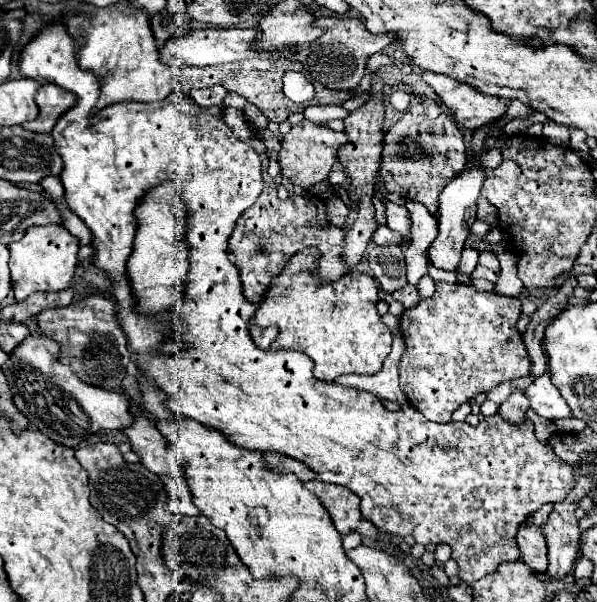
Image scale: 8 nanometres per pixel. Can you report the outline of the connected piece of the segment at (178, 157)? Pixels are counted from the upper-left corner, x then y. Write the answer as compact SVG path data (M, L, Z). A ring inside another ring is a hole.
M45 23L39 33L23 47L21 55L19 55L19 61L17 61L17 67L19 67L19 73L23 77L29 77L29 79L39 79L43 83L53 83L53 85L59 85L67 91L71 91L75 97L77 97L77 105L71 107L69 111L65 111L59 119L57 119L57 125L53 129L53 139L55 139L55 151L61 155L63 159L63 173L61 173L61 181L63 181L63 187L65 187L65 201L67 201L67 207L79 215L87 227L91 229L93 233L93 247L95 247L95 257L93 257L93 263L101 269L107 271L107 275L115 281L113 283L113 297L117 299L117 305L119 305L119 323L129 339L129 345L131 349L135 351L135 355L139 357L139 367L143 369L143 373L147 373L147 379L153 379L155 385L159 385L159 389L165 389L169 393L169 407L175 415L181 415L181 417L189 417L189 419L195 419L207 427L213 427L213 429L219 429L223 435L227 435L229 441L233 441L235 445L241 445L241 447L247 447L247 449L253 449L253 451L261 451L261 453L267 453L267 451L277 451L277 453L283 453L283 455L289 455L293 459L299 459L303 461L305 465L309 465L321 481L325 483L337 483L337 485L343 485L343 487L349 487L351 491L355 491L359 497L361 497L361 513L381 531L385 533L391 533L391 535L399 535L399 537L407 537L407 535L413 535L413 539L417 543L423 543L423 545L439 545L439 543L447 543L451 545L453 549L453 559L459 563L459 577L461 581L465 583L473 583L481 577L485 577L487 573L493 573L499 563L503 561L515 561L515 559L521 559L519 555L519 547L515 543L515 533L519 529L519 525L533 513L537 511L541 505L545 503L555 503L555 501L561 501L565 499L565 495L573 489L575 481L573 481L573 473L571 473L571 467L567 463L563 463L555 453L553 449L547 445L547 443L539 443L535 433L533 433L533 423L531 421L525 421L521 425L511 425L507 421L501 419L501 415L493 415L493 417L487 417L485 421L481 421L479 425L469 425L469 423L431 423L429 419L425 419L415 407L411 407L411 403L405 403L399 411L389 411L385 409L385 405L371 393L367 391L357 391L357 389L349 389L349 387L341 387L337 383L319 383L319 379L313 377L313 363L311 359L307 359L307 355L299 353L299 351L261 351L255 347L251 335L249 335L249 319L253 317L255 313L255 305L253 303L247 303L247 299L243 299L243 293L241 293L241 279L239 279L239 271L237 267L227 259L227 239L239 219L239 215L251 207L257 197L263 193L263 179L261 179L261 159L259 155L243 141L239 141L233 133L231 133L231 127L225 125L221 121L221 109L219 107L199 107L189 95L181 93L181 91L173 91L165 101L159 101L159 103L113 103L111 107L103 107L101 111L97 111L95 115L91 115L93 111L93 105L95 105L95 99L99 99L99 79L95 79L95 75L91 75L91 71L83 71L79 67L79 63L75 63L75 51L79 51L79 37L73 37L67 29L65 23ZM163 181L175 181L181 189L181 201L187 203L189 207L189 219L187 219L187 243L191 245L191 271L189 271L189 277L187 277L187 285L185 285L185 297L189 299L189 303L181 303L179 305L179 311L173 311L169 315L157 315L157 317L145 317L145 315L139 315L133 311L133 297L131 297L131 287L127 285L127 277L125 277L125 261L127 257L131 255L131 247L133 247L133 237L135 237L135 219L133 219L133 209L135 209L135 203L139 197L143 197L143 193L157 185L157 183L163 183ZM167 323L173 323L175 329L177 329L177 337L183 339L183 343L189 345L187 351L179 351L175 353L173 357L165 357L165 355L157 355L155 349L169 337L169 331L163 329Z

